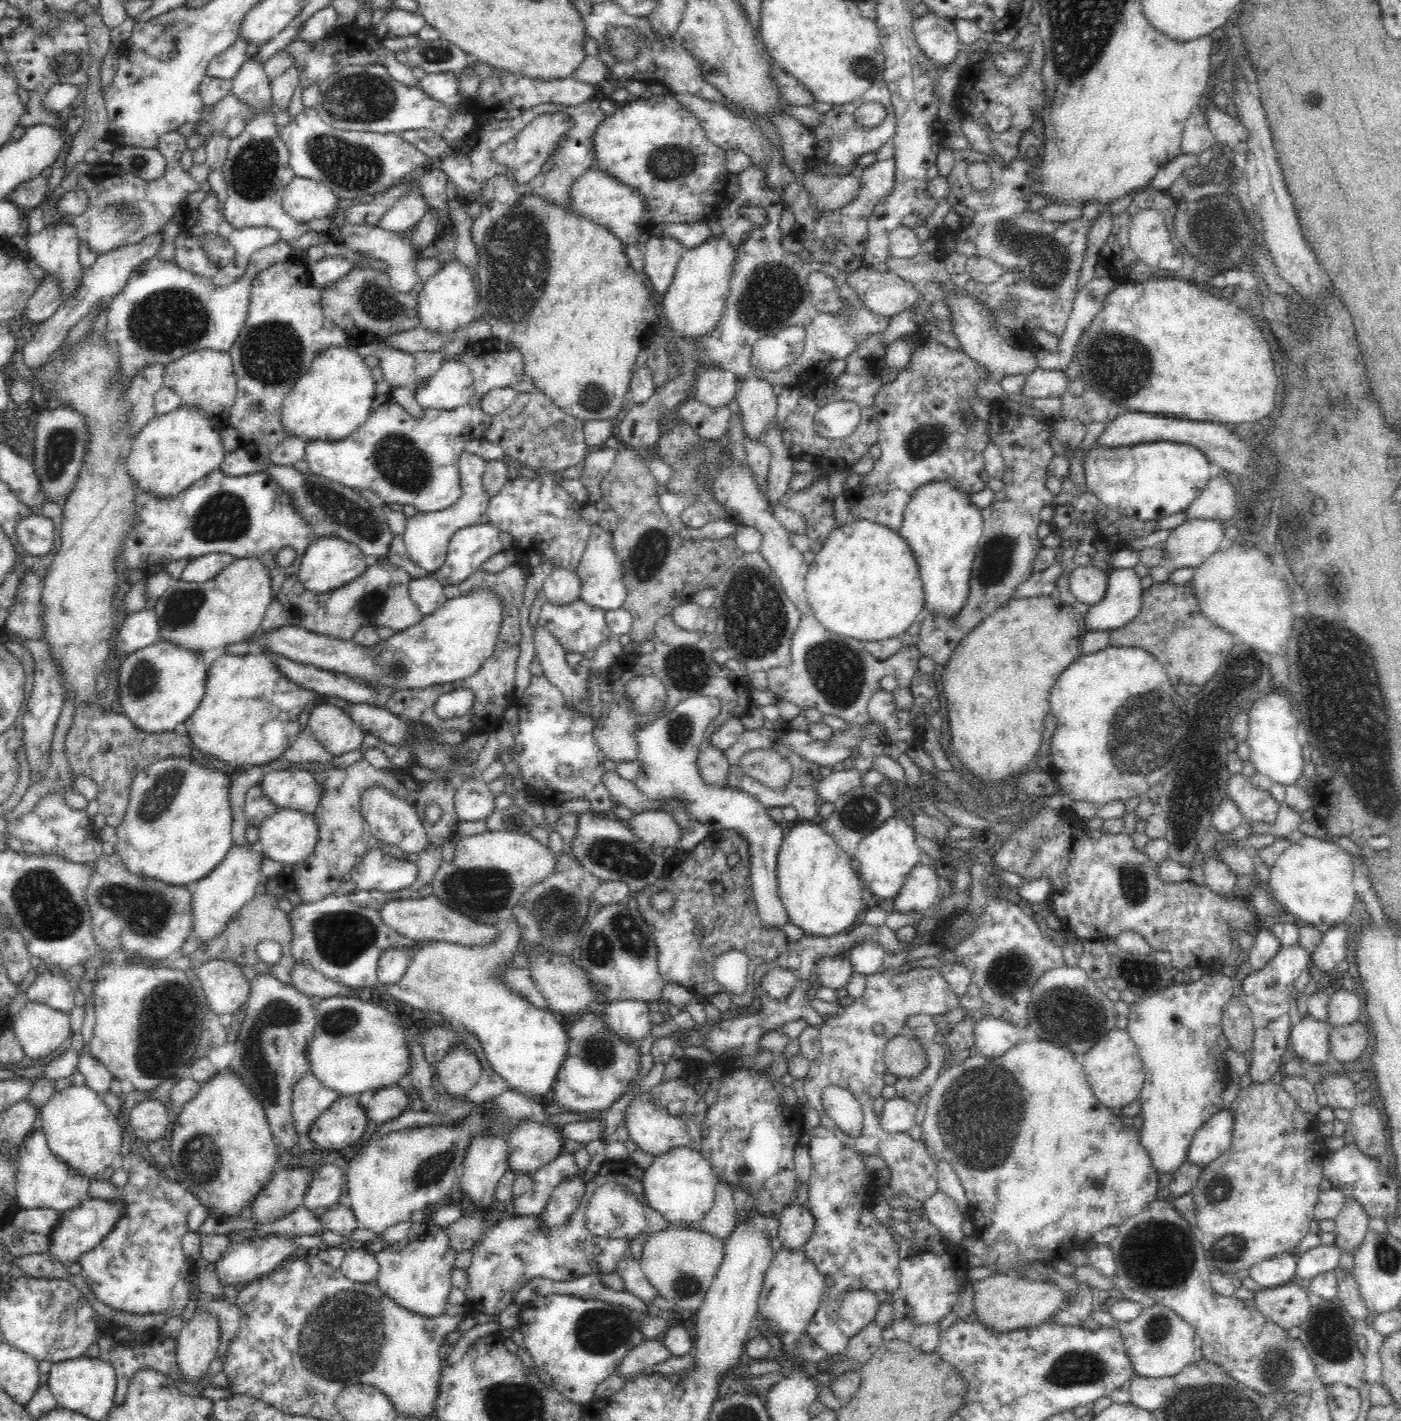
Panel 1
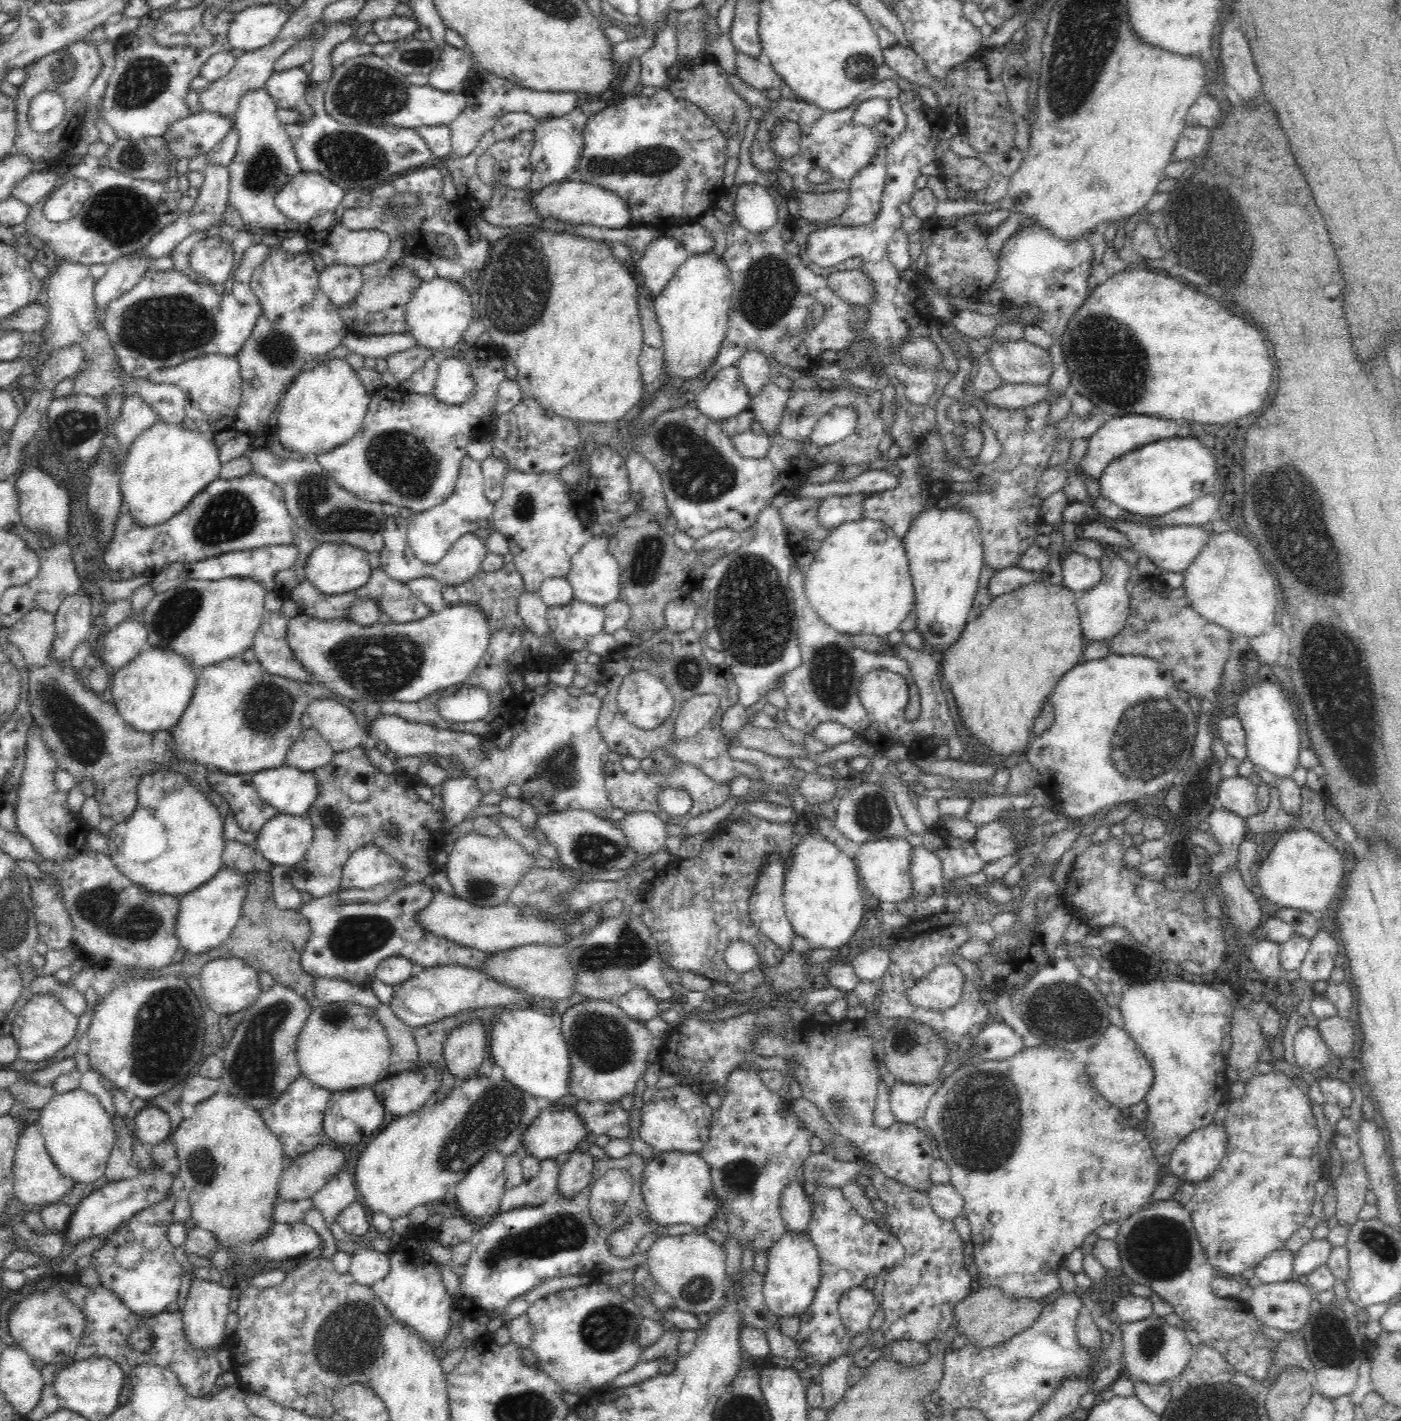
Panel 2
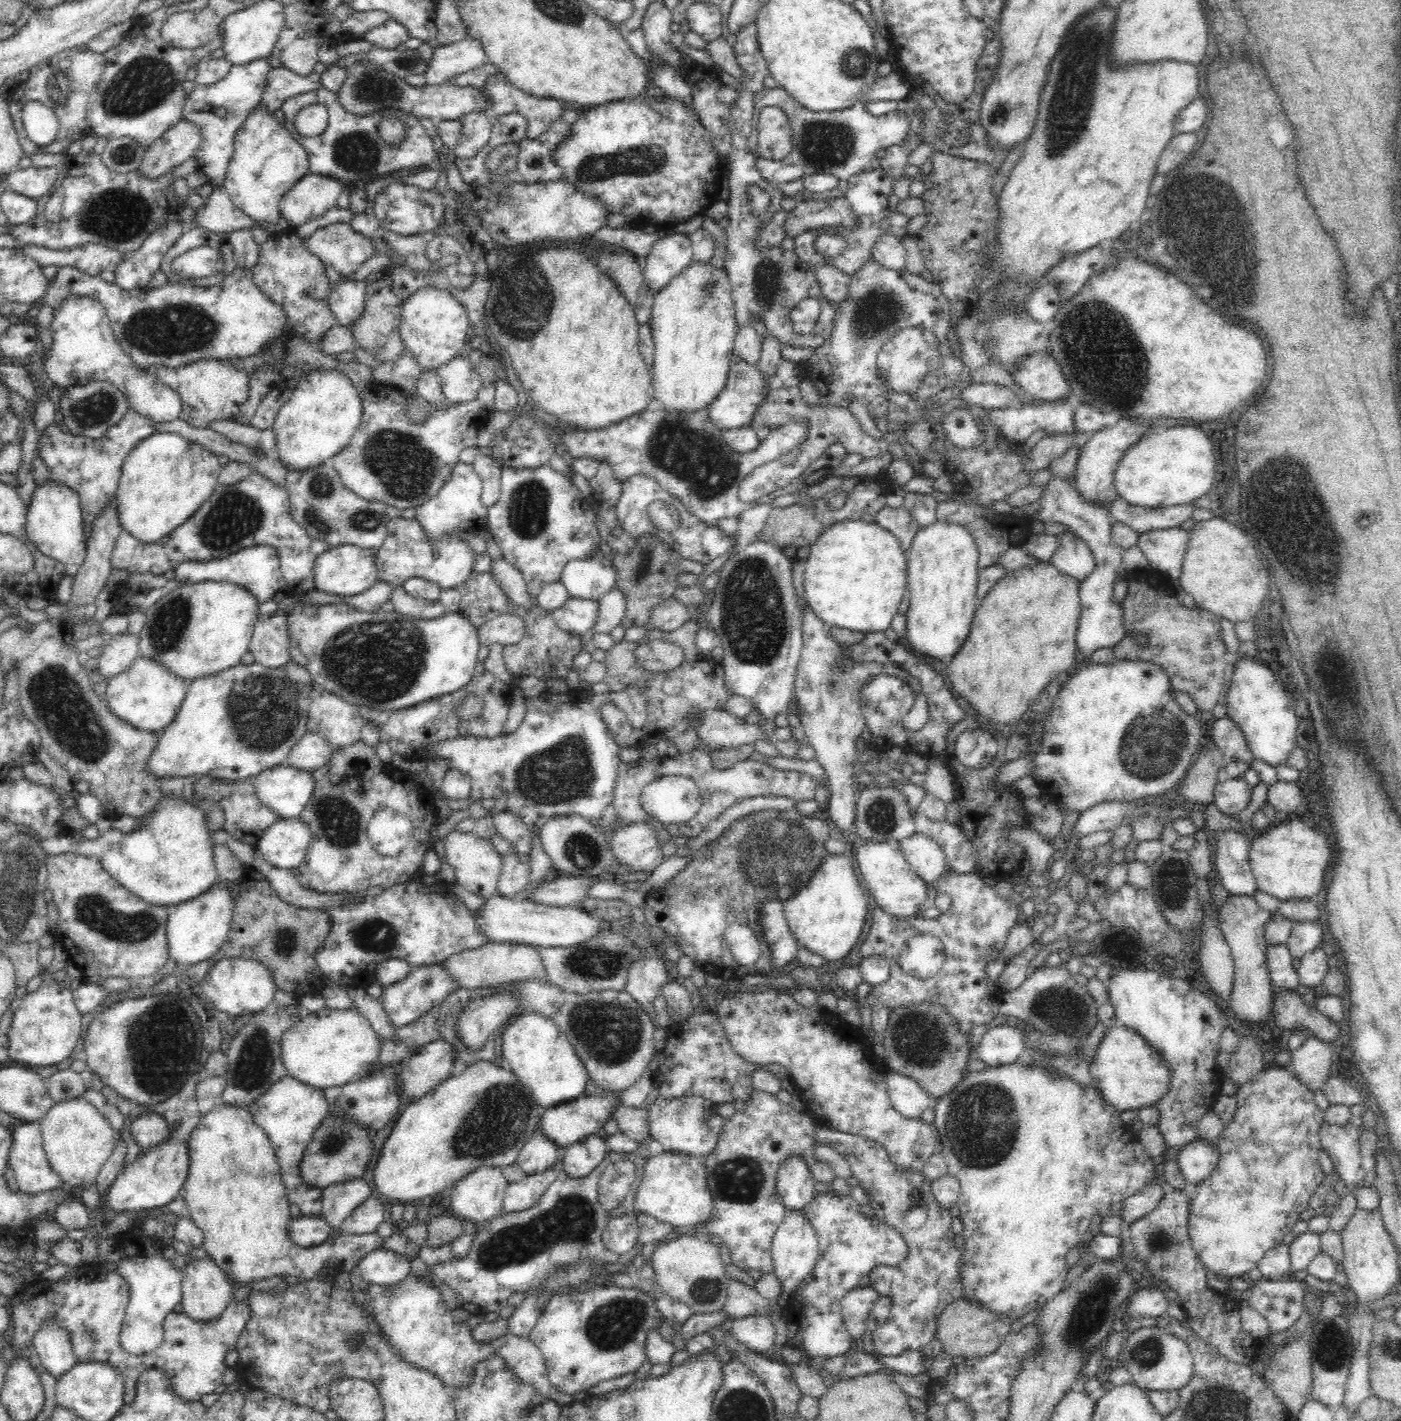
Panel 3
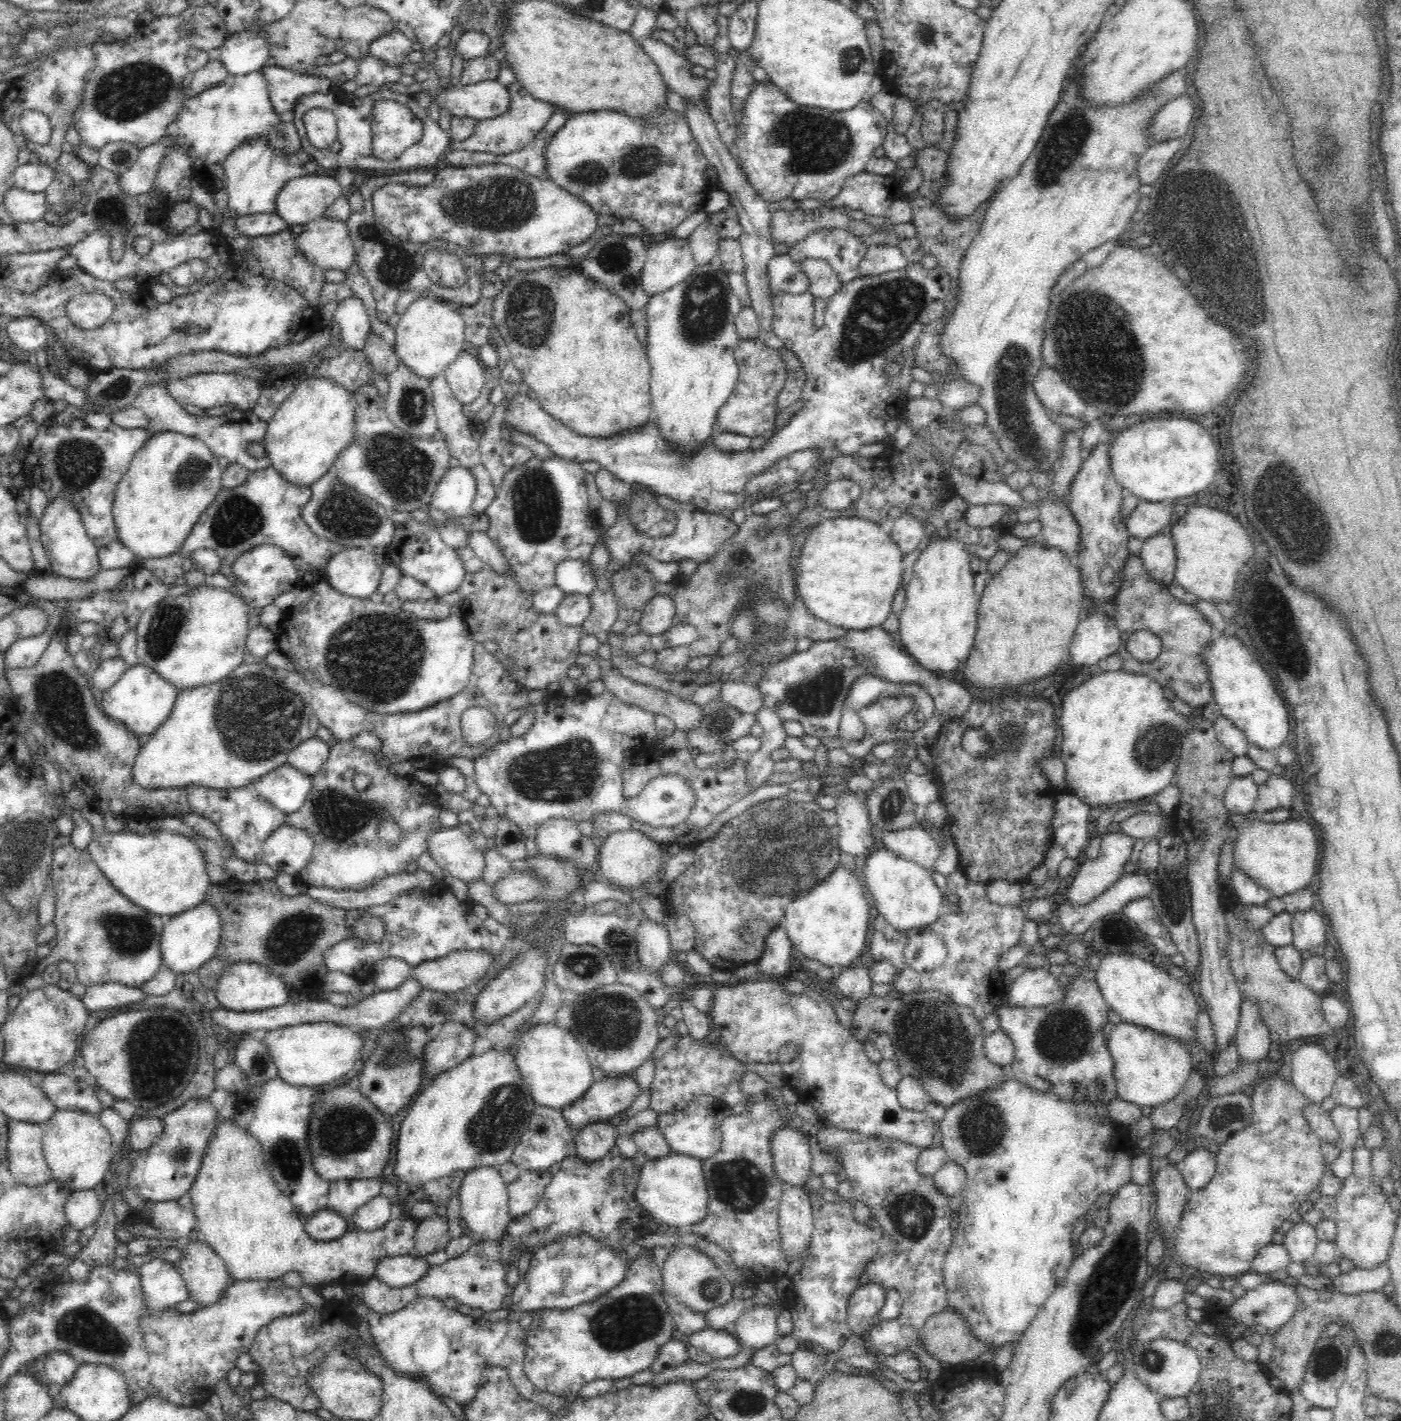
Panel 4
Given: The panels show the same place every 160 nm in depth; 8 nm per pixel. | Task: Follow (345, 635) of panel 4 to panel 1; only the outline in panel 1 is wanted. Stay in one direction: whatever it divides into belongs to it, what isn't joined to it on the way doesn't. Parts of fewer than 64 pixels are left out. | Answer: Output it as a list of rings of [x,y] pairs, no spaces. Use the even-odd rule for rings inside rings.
[[[480,588],[470,593],[447,599],[444,606],[426,615],[418,624],[401,630],[392,637],[378,641],[373,647],[360,647],[354,639],[340,640],[310,633],[297,622],[268,632],[260,630],[246,638],[252,651],[271,656],[286,657],[302,666],[347,674],[376,684],[376,688],[392,686],[395,690],[426,688],[446,684],[472,676],[482,668],[498,642],[504,607],[496,593]]]

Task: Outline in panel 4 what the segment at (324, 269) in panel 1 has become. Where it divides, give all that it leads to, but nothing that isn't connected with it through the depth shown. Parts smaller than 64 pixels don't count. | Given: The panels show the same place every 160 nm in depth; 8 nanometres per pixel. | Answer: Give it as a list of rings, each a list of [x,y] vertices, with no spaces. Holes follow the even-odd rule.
[[[353,295],[345,298],[335,308],[332,320],[342,334],[343,348],[362,351],[364,338],[370,332],[370,320],[363,301]]]

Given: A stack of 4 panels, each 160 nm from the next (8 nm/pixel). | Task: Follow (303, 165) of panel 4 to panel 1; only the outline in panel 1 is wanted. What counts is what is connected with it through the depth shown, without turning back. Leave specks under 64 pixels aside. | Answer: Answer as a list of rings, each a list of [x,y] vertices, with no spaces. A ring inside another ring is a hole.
[[[256,53],[242,64],[240,70],[233,76],[231,93],[246,104],[262,111],[268,108],[271,97],[271,86],[264,73],[264,63],[256,59]],[[258,112],[243,127],[240,135],[230,139],[226,160],[220,169],[226,181],[224,202],[221,205],[222,217],[230,223],[230,228],[234,229],[252,226],[278,229],[280,240],[290,246],[291,260],[308,269],[310,263],[302,256],[302,249],[291,246],[294,240],[310,230],[308,223],[290,218],[282,206],[283,190],[295,176],[289,165],[288,149],[280,138],[279,129],[275,124],[275,115]]]

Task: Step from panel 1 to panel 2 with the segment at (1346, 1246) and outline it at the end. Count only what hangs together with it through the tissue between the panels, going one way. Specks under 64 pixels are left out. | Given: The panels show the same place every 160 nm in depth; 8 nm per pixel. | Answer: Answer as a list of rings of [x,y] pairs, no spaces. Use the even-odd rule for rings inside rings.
[[[1356,1130],[1353,1131],[1350,1137],[1344,1137],[1335,1133],[1333,1140],[1343,1158],[1341,1177],[1335,1181],[1337,1201],[1334,1216],[1336,1216],[1340,1225],[1348,1225],[1349,1229],[1352,1230],[1352,1225],[1356,1224],[1356,1222],[1360,1220],[1359,1212],[1362,1206],[1366,1203],[1366,1192],[1371,1189],[1370,1180],[1367,1177],[1364,1163],[1360,1158],[1361,1154],[1360,1149],[1358,1148],[1358,1135],[1356,1135]]]

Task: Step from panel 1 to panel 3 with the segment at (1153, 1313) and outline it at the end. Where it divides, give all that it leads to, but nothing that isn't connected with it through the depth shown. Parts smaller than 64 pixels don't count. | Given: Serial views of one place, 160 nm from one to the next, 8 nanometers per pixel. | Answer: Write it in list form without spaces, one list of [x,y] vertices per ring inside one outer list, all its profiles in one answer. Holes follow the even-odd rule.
[[[1157,1325],[1140,1327],[1126,1333],[1121,1351],[1116,1361],[1126,1367],[1132,1375],[1133,1382],[1141,1389],[1179,1390],[1190,1380],[1195,1368],[1189,1346],[1175,1334],[1166,1332]]]

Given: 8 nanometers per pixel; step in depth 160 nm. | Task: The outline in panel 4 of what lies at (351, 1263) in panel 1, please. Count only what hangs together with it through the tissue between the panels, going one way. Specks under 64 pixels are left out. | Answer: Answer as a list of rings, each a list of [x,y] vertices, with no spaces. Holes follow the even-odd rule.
[[[415,1253],[382,1257],[374,1266],[374,1277],[388,1286],[402,1287],[424,1276],[428,1266],[430,1264]]]

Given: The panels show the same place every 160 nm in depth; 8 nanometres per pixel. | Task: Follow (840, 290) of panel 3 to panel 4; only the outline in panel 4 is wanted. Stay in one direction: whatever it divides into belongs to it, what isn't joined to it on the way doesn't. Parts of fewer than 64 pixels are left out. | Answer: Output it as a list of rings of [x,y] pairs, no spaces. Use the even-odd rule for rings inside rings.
[[[808,258],[808,260],[798,262],[798,264],[801,264],[802,269],[809,278],[809,291],[815,299],[828,300],[842,288],[843,282],[828,262],[818,258]]]

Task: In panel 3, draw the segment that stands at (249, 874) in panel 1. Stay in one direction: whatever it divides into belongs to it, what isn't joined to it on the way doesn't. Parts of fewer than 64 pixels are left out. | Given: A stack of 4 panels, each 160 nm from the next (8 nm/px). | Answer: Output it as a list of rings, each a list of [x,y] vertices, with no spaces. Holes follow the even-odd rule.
[[[218,880],[204,894],[172,905],[168,911],[169,917],[166,923],[168,951],[170,957],[180,966],[206,960],[224,945],[233,921],[235,902],[226,882]]]

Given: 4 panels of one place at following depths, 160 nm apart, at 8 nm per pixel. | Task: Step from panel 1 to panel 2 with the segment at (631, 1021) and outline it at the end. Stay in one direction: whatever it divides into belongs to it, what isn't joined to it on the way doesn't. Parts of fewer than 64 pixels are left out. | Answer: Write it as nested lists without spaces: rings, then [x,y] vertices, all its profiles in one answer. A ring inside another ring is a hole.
[[[634,989],[618,998],[616,1006],[621,1009],[627,1018],[632,1018],[641,1024],[646,1025],[648,1021],[658,1016],[659,1001],[651,996],[649,991],[644,989]]]

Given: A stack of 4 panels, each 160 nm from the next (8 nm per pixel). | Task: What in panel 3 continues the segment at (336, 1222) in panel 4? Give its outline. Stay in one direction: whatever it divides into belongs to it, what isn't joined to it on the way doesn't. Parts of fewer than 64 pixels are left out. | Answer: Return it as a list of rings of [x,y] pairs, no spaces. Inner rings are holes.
[[[321,1215],[309,1217],[299,1216],[291,1220],[286,1233],[290,1237],[290,1243],[302,1248],[321,1245],[330,1236],[330,1226]]]

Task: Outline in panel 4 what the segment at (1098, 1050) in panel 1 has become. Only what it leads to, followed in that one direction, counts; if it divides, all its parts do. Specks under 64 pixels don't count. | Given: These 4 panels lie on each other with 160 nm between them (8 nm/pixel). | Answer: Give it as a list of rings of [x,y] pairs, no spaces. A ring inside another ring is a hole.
[[[1123,1021],[1116,1024],[1107,1039],[1106,1047],[1114,1063],[1114,1096],[1140,1108],[1154,1108],[1172,1100],[1183,1091],[1182,1088],[1194,1069],[1190,1063],[1190,1053],[1180,1041],[1135,1024]]]

